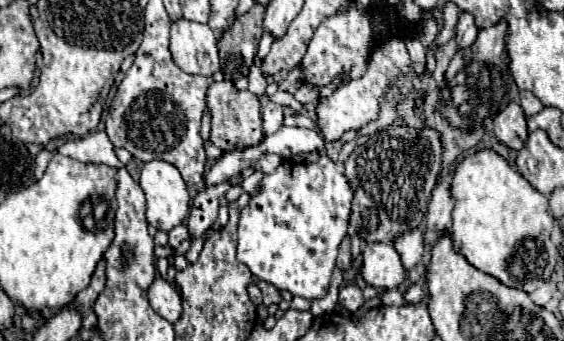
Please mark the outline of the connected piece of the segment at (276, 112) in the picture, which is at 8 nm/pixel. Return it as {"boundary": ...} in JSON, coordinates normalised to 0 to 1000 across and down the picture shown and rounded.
{"boundary":[[[470,293],[466,317],[463,317],[463,340],[466,340],[470,393],[484,393],[488,381],[495,381],[502,370],[502,311],[498,305],[484,305],[484,299]]]}

